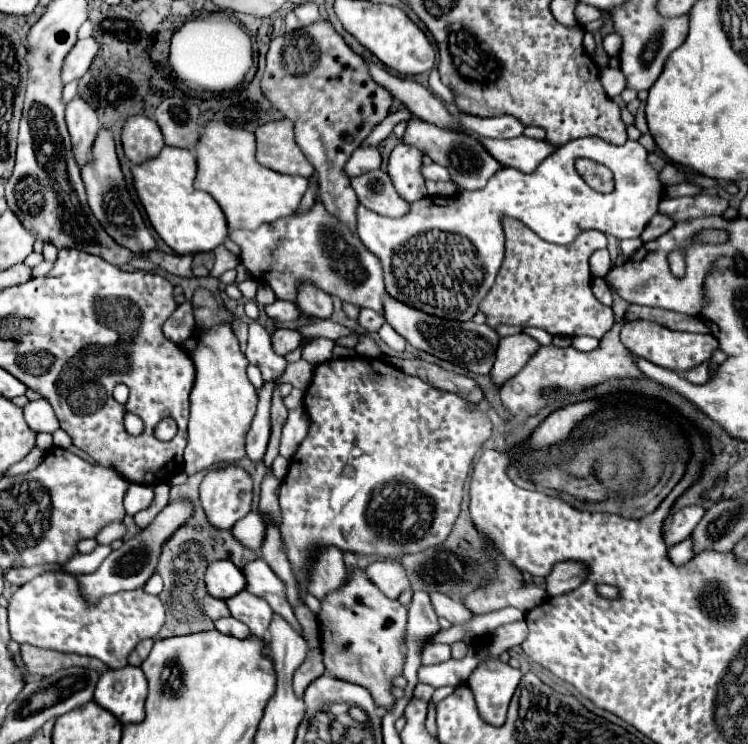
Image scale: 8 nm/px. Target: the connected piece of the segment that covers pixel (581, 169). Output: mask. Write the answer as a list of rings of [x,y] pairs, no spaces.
[[[578,159],[576,169],[580,173],[580,177],[596,191],[600,193],[608,193],[614,189],[614,181],[612,181],[612,171],[606,171],[606,167],[588,161],[588,159]]]

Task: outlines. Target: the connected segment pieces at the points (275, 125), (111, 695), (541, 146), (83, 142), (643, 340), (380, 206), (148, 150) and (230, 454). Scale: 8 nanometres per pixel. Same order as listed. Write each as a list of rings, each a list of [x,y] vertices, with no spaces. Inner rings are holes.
[[[290,119],[270,121],[256,131],[256,161],[276,173],[310,177],[314,173],[312,163],[300,151],[294,141]]]
[[[126,665],[100,675],[94,701],[118,717],[120,723],[140,723],[144,719],[146,693],[148,683],[142,669]]]
[[[520,135],[518,139],[508,139],[508,141],[498,141],[498,139],[486,139],[478,137],[482,145],[488,147],[488,151],[498,159],[502,165],[510,165],[520,169],[522,173],[532,173],[548,155],[556,151],[552,143],[538,141],[526,135]]]
[[[74,97],[66,107],[66,125],[72,137],[72,153],[76,157],[78,167],[82,169],[90,163],[90,159],[94,159],[92,147],[100,131],[94,107],[90,107],[80,97]]]
[[[636,319],[636,321],[628,321],[622,327],[620,333],[622,343],[638,357],[670,369],[670,371],[690,371],[692,367],[702,365],[704,361],[708,361],[712,357],[712,353],[718,349],[718,341],[708,335],[708,333],[688,333],[688,331],[672,331],[664,325],[658,325],[654,321],[646,321],[646,319]]]
[[[380,169],[368,171],[352,179],[352,189],[356,191],[358,201],[384,217],[402,217],[408,211],[408,203],[394,191],[390,177]]]
[[[132,115],[122,125],[122,149],[124,155],[134,163],[140,165],[160,153],[164,147],[162,133],[158,125],[144,115]]]
[[[218,327],[210,335],[198,337],[196,349],[190,353],[194,359],[198,379],[190,395],[190,423],[188,445],[184,451],[184,471],[194,475],[214,463],[234,463],[246,457],[246,435],[256,415],[258,393],[246,377],[248,359],[238,347],[230,327]]]

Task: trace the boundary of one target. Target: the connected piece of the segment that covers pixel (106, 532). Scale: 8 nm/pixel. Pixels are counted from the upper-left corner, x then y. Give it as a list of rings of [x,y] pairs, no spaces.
[[[116,521],[116,523],[110,523],[106,525],[100,535],[96,535],[96,541],[98,543],[104,543],[104,545],[110,545],[114,539],[122,539],[126,535],[126,525],[122,521]]]

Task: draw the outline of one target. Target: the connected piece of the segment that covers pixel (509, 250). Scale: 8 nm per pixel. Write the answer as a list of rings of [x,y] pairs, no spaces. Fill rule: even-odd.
[[[504,217],[502,229],[506,235],[506,255],[496,275],[496,283],[482,299],[480,311],[486,315],[486,325],[540,327],[550,335],[578,337],[588,335],[600,339],[614,325],[610,307],[594,299],[590,283],[592,275],[588,259],[596,249],[606,247],[606,235],[598,231],[582,231],[570,245],[554,245],[540,239],[524,223]]]

